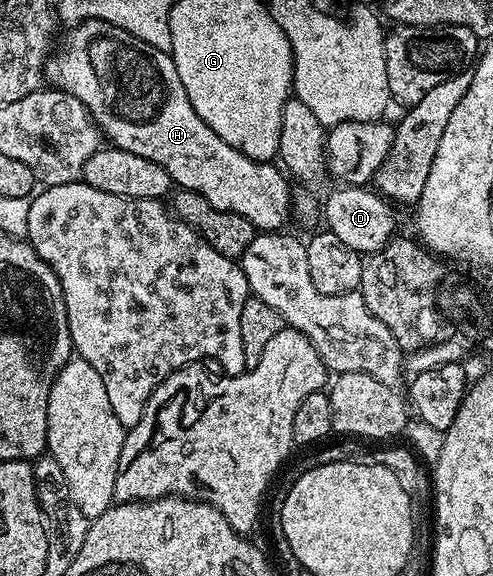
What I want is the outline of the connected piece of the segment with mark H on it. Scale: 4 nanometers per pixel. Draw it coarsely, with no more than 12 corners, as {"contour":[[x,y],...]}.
{"contour":[[82,20],[44,79],[112,147],[262,233],[291,220],[276,163],[195,114],[169,52]]}

